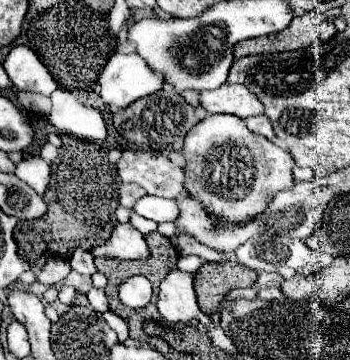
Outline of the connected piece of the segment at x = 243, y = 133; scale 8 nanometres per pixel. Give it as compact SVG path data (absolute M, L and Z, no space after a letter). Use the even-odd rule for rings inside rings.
M211 115L199 121L187 135L183 145L183 155L187 159L185 165L185 189L193 195L211 215L223 217L231 223L243 223L253 219L257 213L265 211L267 203L277 191L285 191L293 187L293 159L289 151L277 147L269 139L247 129L245 121L235 115Z

